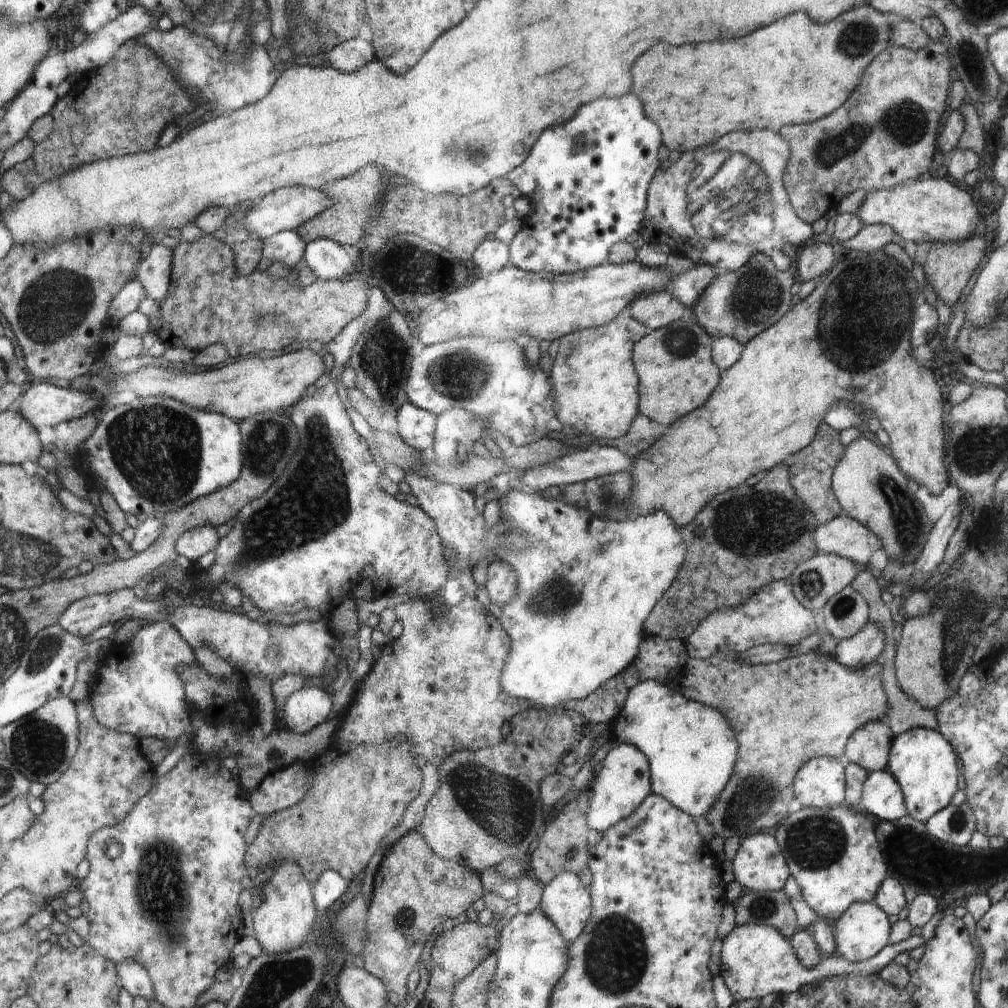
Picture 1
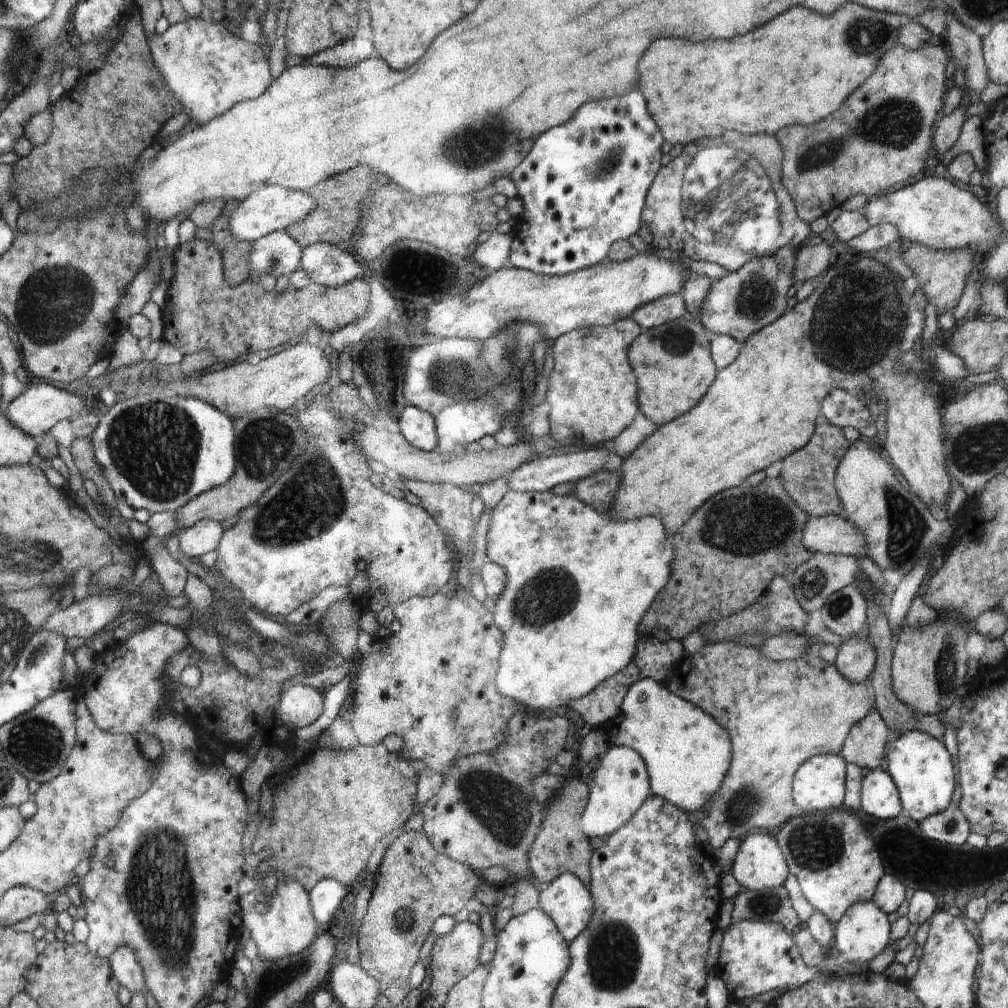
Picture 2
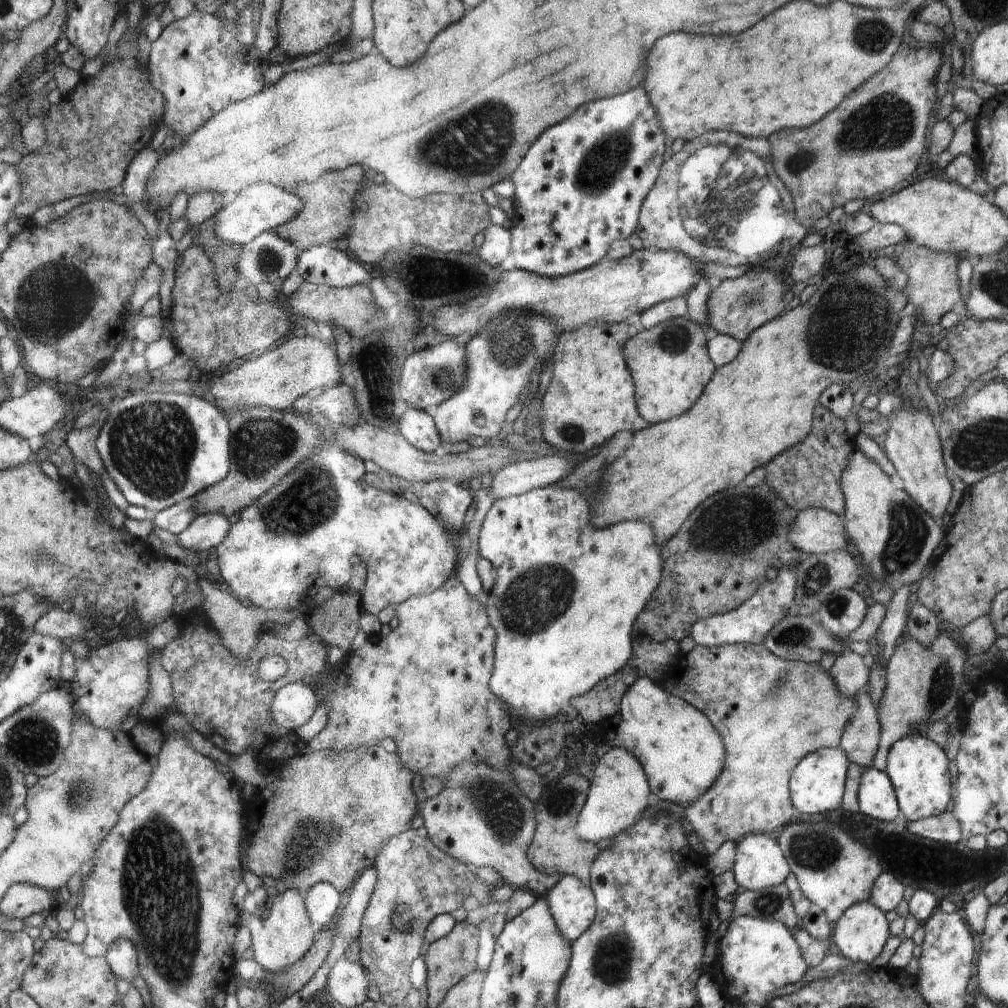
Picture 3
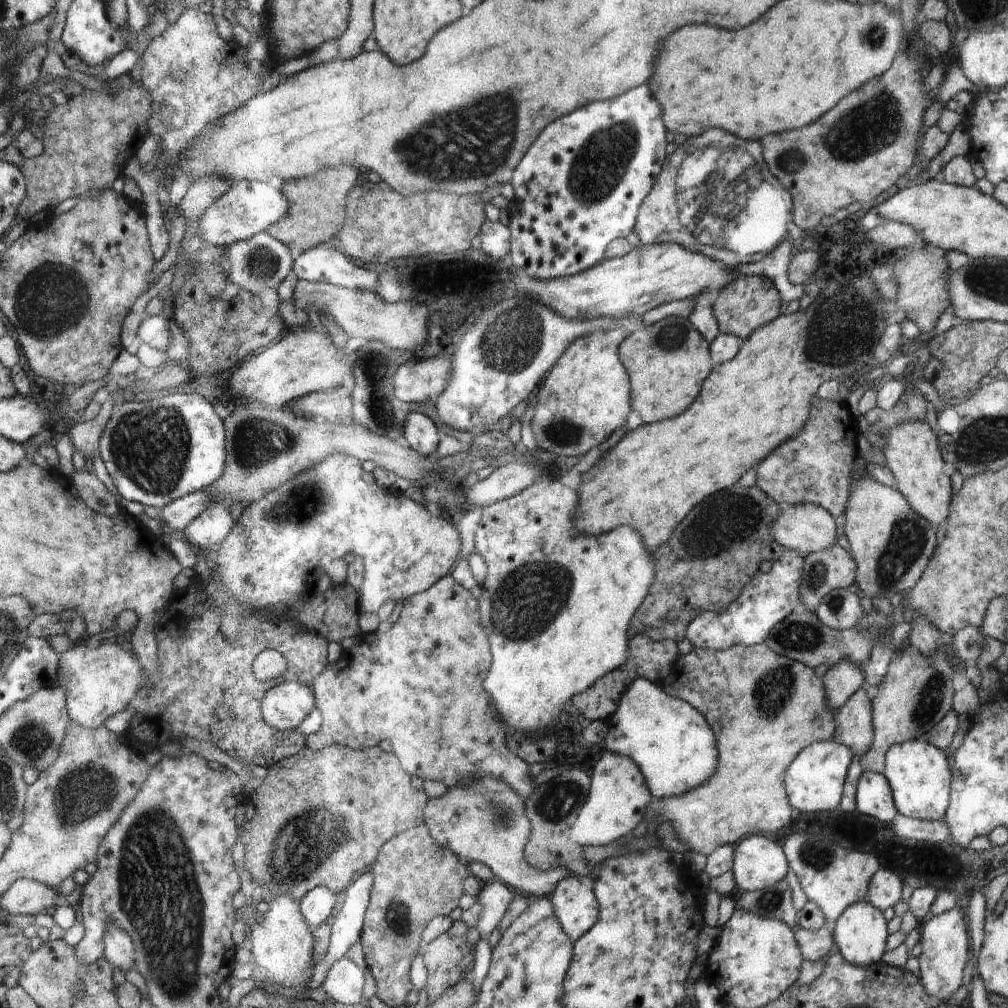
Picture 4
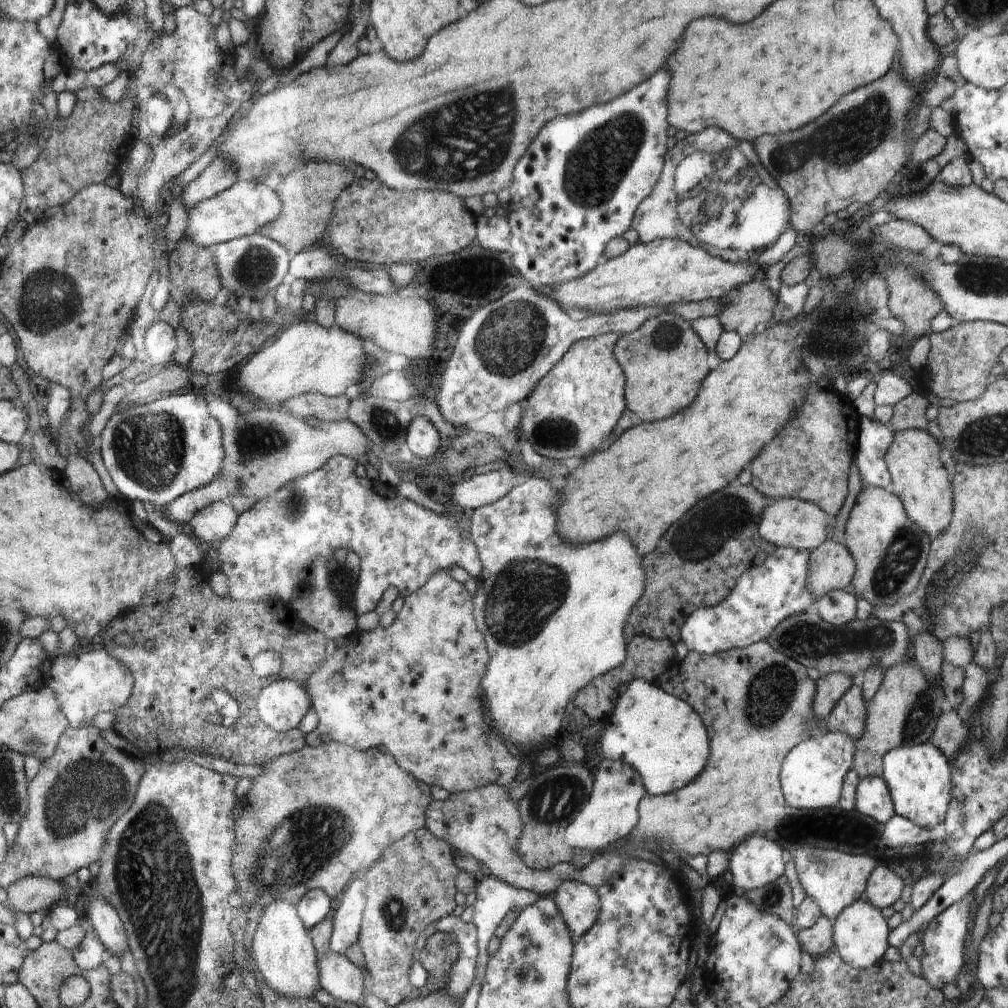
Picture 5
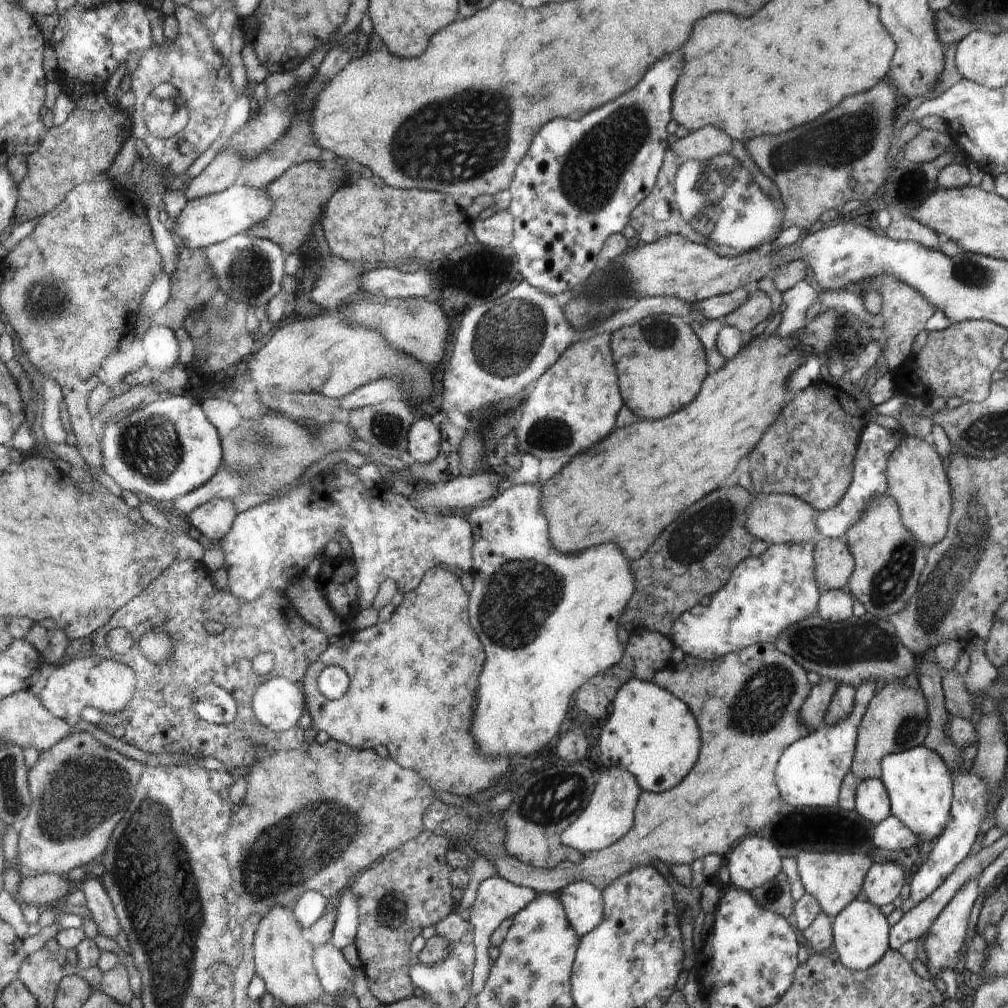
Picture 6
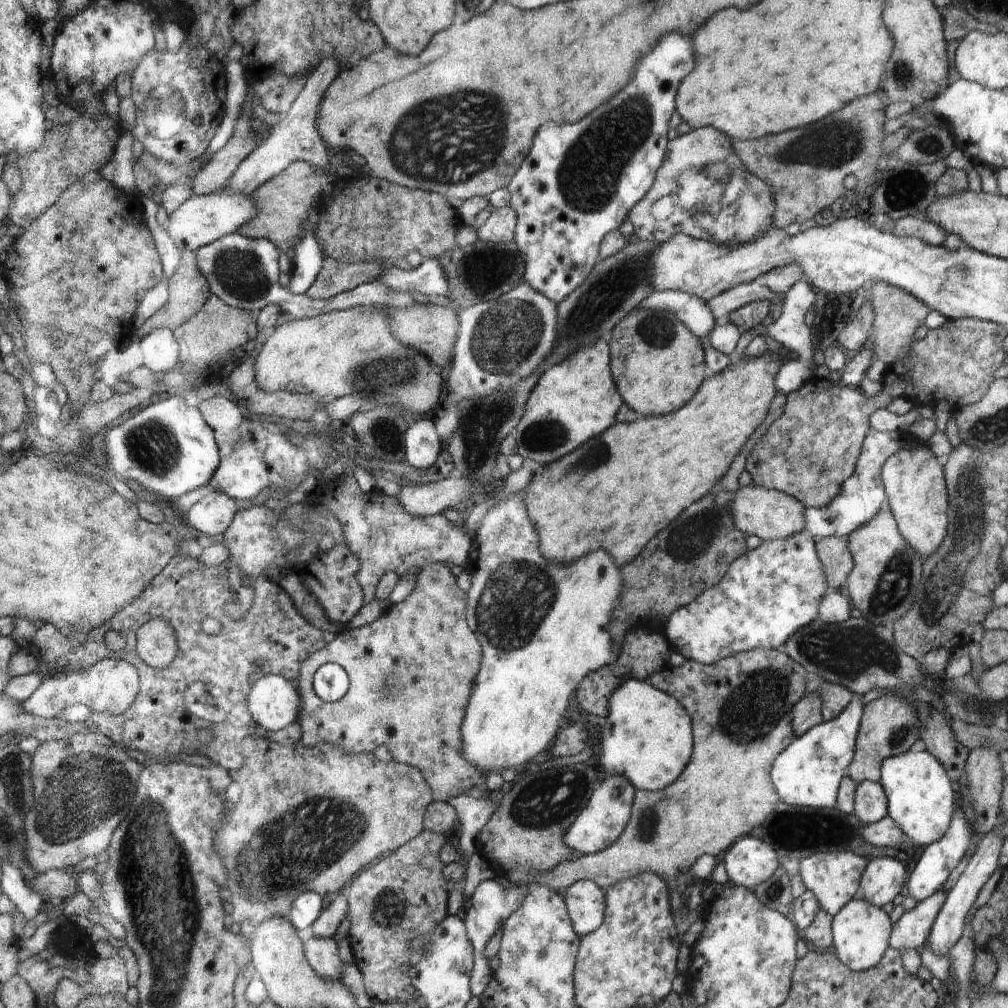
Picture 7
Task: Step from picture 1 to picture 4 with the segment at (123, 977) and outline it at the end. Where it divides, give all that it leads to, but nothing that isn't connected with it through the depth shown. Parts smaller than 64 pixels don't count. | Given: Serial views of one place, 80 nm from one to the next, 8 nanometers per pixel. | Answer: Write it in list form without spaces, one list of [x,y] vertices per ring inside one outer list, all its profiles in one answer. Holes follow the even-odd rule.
[[[114,922],[104,923],[100,941],[103,944],[103,957],[110,962],[110,965],[120,968],[122,973],[135,968],[134,944],[120,926],[116,926]]]

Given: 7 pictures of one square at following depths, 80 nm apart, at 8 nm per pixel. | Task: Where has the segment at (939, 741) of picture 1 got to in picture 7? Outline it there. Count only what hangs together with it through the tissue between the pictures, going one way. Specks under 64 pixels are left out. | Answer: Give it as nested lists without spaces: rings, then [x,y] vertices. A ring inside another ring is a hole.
[[[908,750],[907,753],[885,758],[881,765],[880,784],[887,796],[887,815],[914,844],[932,845],[948,832],[955,812],[954,792],[950,788],[950,781],[942,762],[928,750]]]

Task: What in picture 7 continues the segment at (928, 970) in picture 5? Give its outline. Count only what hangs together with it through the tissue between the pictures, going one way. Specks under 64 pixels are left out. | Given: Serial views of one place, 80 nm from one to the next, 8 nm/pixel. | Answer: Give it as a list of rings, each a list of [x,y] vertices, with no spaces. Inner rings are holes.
[[[992,832],[982,836],[983,840],[976,849],[976,853],[972,855],[964,872],[960,874],[956,884],[948,891],[946,900],[935,918],[930,934],[928,935],[928,946],[934,954],[938,956],[948,956],[951,948],[962,938],[964,927],[966,926],[966,914],[970,912],[970,908],[974,906],[974,901],[978,898],[981,888],[986,884],[991,874],[999,866],[999,858],[1001,856],[1001,848],[1004,838],[993,834]]]

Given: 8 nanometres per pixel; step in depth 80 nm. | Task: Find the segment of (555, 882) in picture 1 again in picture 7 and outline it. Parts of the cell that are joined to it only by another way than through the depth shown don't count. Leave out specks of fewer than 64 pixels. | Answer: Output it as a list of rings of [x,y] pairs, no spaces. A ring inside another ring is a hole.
[[[588,879],[576,881],[562,894],[579,935],[589,935],[604,922],[604,892]]]

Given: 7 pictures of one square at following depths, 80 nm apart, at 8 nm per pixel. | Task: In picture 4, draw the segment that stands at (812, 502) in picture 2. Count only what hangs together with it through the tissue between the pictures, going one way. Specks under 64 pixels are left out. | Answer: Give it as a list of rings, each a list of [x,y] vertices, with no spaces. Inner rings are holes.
[[[815,396],[812,412],[805,429],[778,446],[757,466],[757,484],[780,508],[790,504],[811,503],[829,512],[834,519],[844,514],[848,500],[850,474],[856,456],[856,416],[850,414],[850,407],[844,401],[822,400]]]

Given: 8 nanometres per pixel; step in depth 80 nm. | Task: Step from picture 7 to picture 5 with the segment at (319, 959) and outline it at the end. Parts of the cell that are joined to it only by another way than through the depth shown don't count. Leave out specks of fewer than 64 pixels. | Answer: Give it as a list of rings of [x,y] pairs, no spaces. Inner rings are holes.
[[[328,950],[319,960],[318,967],[320,988],[338,1000],[360,1004],[364,985],[360,967],[332,950]]]

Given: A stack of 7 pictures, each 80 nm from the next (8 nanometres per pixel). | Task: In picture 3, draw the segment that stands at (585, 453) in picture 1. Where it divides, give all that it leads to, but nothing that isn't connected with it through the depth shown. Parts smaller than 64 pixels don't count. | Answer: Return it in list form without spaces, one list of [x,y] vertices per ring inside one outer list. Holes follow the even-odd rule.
[[[544,456],[534,459],[518,459],[502,468],[493,475],[492,494],[495,502],[488,511],[479,532],[479,556],[489,560],[496,569],[496,582],[486,602],[487,615],[490,618],[490,626],[496,631],[495,661],[493,673],[489,680],[490,690],[501,698],[507,705],[515,710],[517,721],[529,723],[546,723],[555,719],[557,712],[566,703],[568,698],[574,696],[584,697],[589,690],[604,681],[606,677],[612,677],[614,673],[624,669],[633,656],[633,642],[630,632],[636,616],[643,612],[644,604],[648,604],[652,592],[662,584],[662,576],[665,576],[665,563],[662,544],[657,543],[657,536],[648,522],[620,522],[610,528],[596,528],[593,523],[588,502],[580,496],[577,489],[563,489],[556,486],[556,482],[572,474],[582,462],[582,456]]]

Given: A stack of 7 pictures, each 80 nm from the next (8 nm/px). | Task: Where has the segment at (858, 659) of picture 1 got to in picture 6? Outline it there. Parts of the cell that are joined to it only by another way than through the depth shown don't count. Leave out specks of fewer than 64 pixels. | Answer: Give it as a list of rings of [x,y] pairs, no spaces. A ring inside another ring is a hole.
[[[821,679],[818,684],[812,686],[809,696],[806,697],[804,705],[801,706],[801,718],[806,726],[812,730],[817,730],[824,726],[828,705],[838,685],[836,681]]]

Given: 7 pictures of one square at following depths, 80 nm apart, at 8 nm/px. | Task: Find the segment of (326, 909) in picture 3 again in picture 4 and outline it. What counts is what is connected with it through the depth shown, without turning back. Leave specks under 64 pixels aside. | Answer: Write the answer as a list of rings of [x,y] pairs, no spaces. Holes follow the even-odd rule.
[[[317,886],[309,890],[301,898],[301,911],[305,915],[305,921],[311,927],[316,928],[320,924],[330,921],[334,904],[336,904],[335,894],[325,886]]]

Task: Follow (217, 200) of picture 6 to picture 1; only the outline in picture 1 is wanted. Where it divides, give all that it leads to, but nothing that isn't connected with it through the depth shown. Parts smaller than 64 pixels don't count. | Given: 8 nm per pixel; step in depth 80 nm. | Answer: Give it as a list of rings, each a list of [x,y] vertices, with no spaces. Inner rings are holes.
[[[282,187],[272,193],[268,193],[264,198],[259,199],[252,204],[252,208],[245,214],[245,227],[257,237],[261,239],[273,237],[275,234],[282,231],[297,231],[301,226],[306,224],[314,217],[324,213],[330,209],[335,202],[332,197],[329,197],[322,189],[310,187]]]

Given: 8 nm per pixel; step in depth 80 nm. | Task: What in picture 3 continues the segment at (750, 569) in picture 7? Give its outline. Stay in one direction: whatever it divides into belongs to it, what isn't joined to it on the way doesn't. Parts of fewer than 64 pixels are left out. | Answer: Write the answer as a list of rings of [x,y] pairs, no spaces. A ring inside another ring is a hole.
[[[780,569],[774,582],[767,582],[742,606],[723,615],[714,615],[698,620],[690,632],[696,645],[707,647],[725,644],[760,645],[773,630],[773,626],[783,620],[788,610],[794,609],[797,575],[794,569]]]

